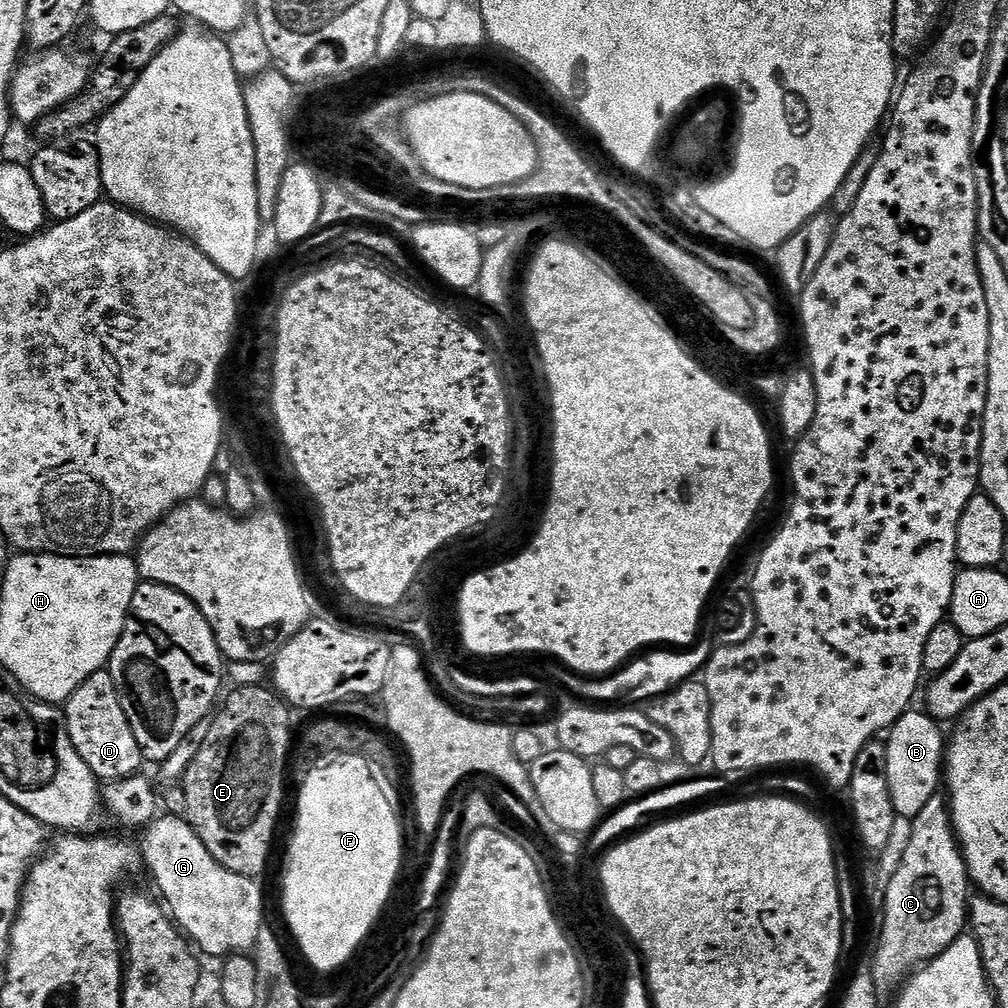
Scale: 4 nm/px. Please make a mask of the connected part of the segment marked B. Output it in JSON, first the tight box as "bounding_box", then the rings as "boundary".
{"bounding_box":[886,710,946,817],"boundary":[[[909,710],[899,716],[886,736],[886,775],[890,798],[897,816],[914,817],[922,814],[926,802],[938,795],[942,784],[942,769],[946,764],[946,732],[927,711]]]}

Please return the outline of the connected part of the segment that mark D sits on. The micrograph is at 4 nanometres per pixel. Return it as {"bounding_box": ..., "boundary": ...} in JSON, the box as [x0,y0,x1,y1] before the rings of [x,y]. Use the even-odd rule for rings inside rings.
{"bounding_box":[62,670,146,781],"boundary":[[[107,670],[86,678],[86,682],[82,682],[68,703],[63,705],[62,711],[70,742],[74,742],[74,750],[82,754],[82,762],[90,766],[97,781],[125,780],[127,776],[137,775],[143,769],[140,767],[145,767],[146,761],[138,746],[138,738],[134,738],[130,722],[126,722],[126,710],[122,710],[118,686],[114,686],[114,678]]]}

